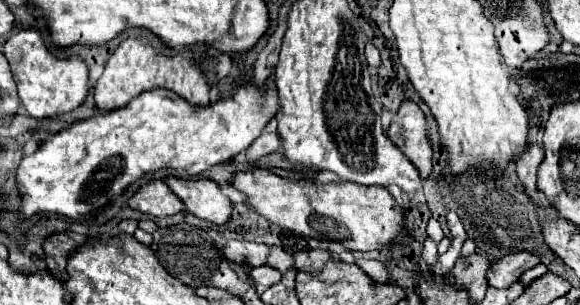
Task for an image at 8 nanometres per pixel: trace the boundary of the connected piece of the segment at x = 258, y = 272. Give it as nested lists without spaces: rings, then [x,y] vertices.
[[[270,266],[250,268],[250,270],[248,270],[248,276],[250,276],[250,278],[254,280],[254,284],[260,286],[260,288],[268,288],[268,286],[280,282],[280,278],[282,278],[282,274],[280,274],[278,270],[274,270],[274,268],[270,268]]]

